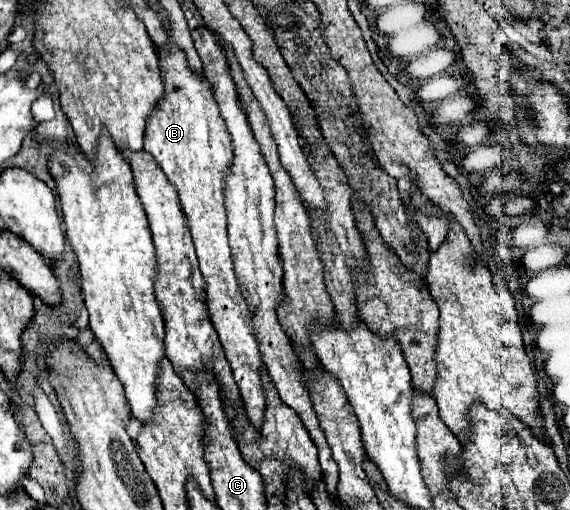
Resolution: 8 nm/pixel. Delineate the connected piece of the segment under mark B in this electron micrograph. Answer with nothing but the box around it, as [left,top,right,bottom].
[145,48,265,428]

